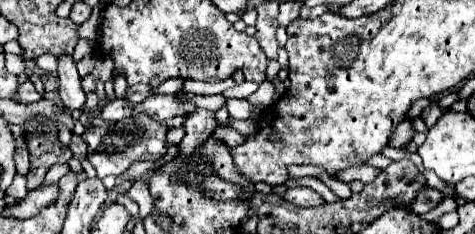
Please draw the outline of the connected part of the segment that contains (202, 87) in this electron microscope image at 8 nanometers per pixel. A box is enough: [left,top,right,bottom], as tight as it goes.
[178,79,235,96]

